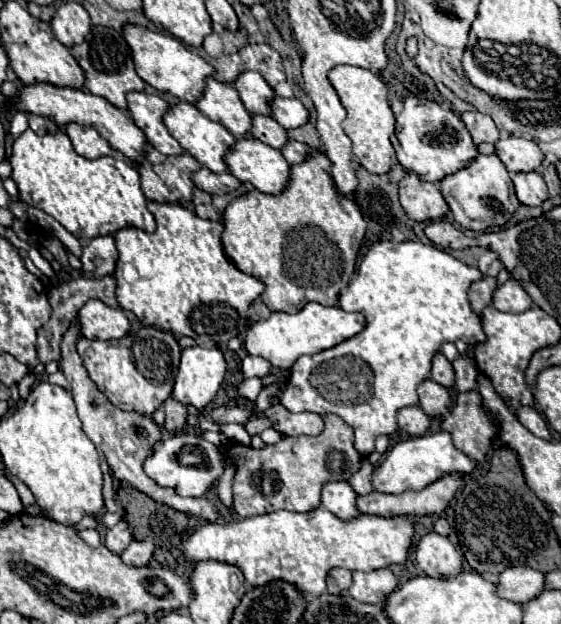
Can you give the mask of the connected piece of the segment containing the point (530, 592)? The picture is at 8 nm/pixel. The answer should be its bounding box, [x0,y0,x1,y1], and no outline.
[495,566,545,604]

